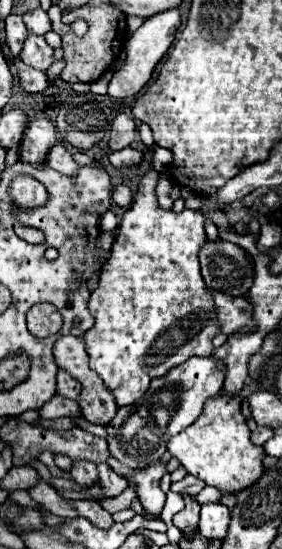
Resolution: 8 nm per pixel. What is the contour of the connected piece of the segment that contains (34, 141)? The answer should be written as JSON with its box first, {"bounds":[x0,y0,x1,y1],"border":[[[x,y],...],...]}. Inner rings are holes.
{"bounds":[20,118,56,164],"border":[[[30,118],[20,142],[20,160],[42,164],[46,152],[54,144],[56,144],[56,128],[44,118]]]}

